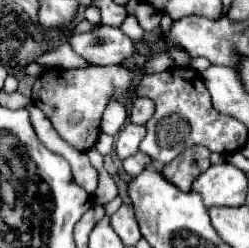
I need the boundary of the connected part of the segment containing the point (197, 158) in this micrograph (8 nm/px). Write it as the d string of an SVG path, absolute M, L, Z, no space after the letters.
M202 146L188 148L182 152L182 156L178 156L178 160L166 164L162 168L162 174L182 192L188 192L190 184L210 166L210 154L212 152Z

